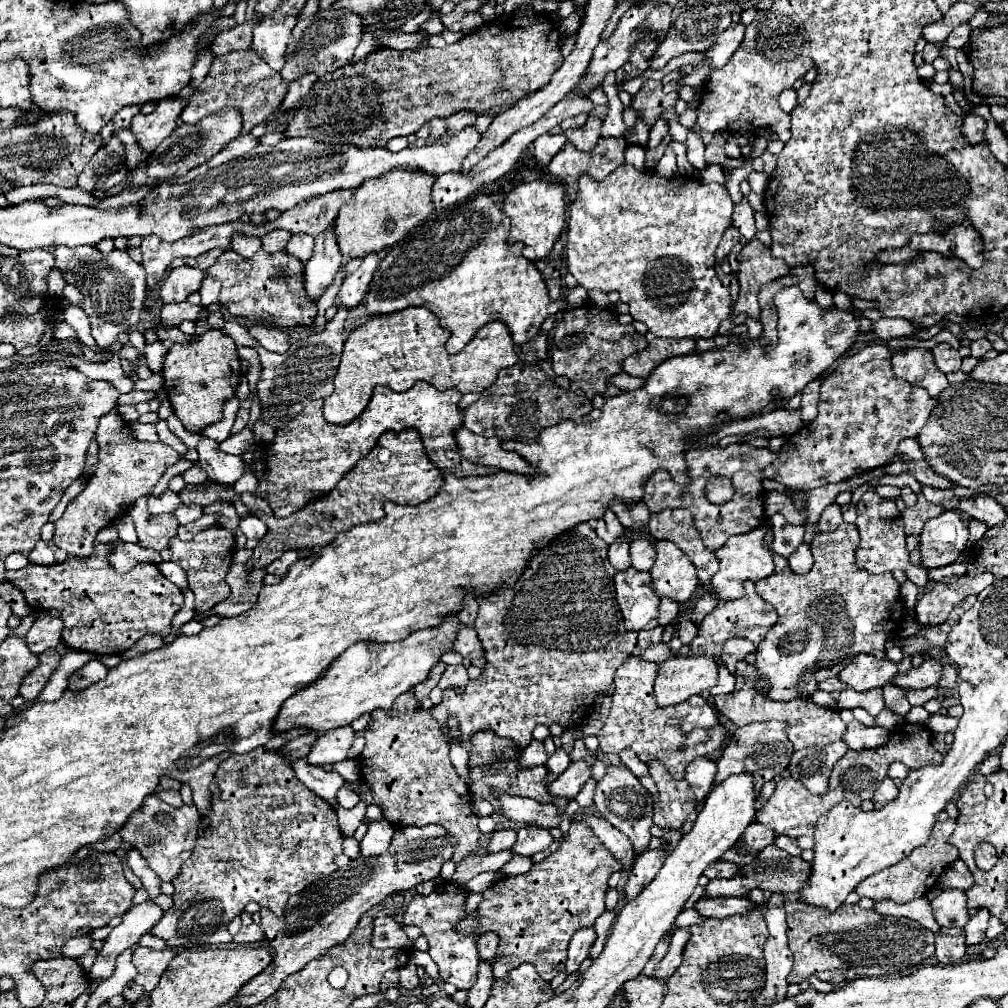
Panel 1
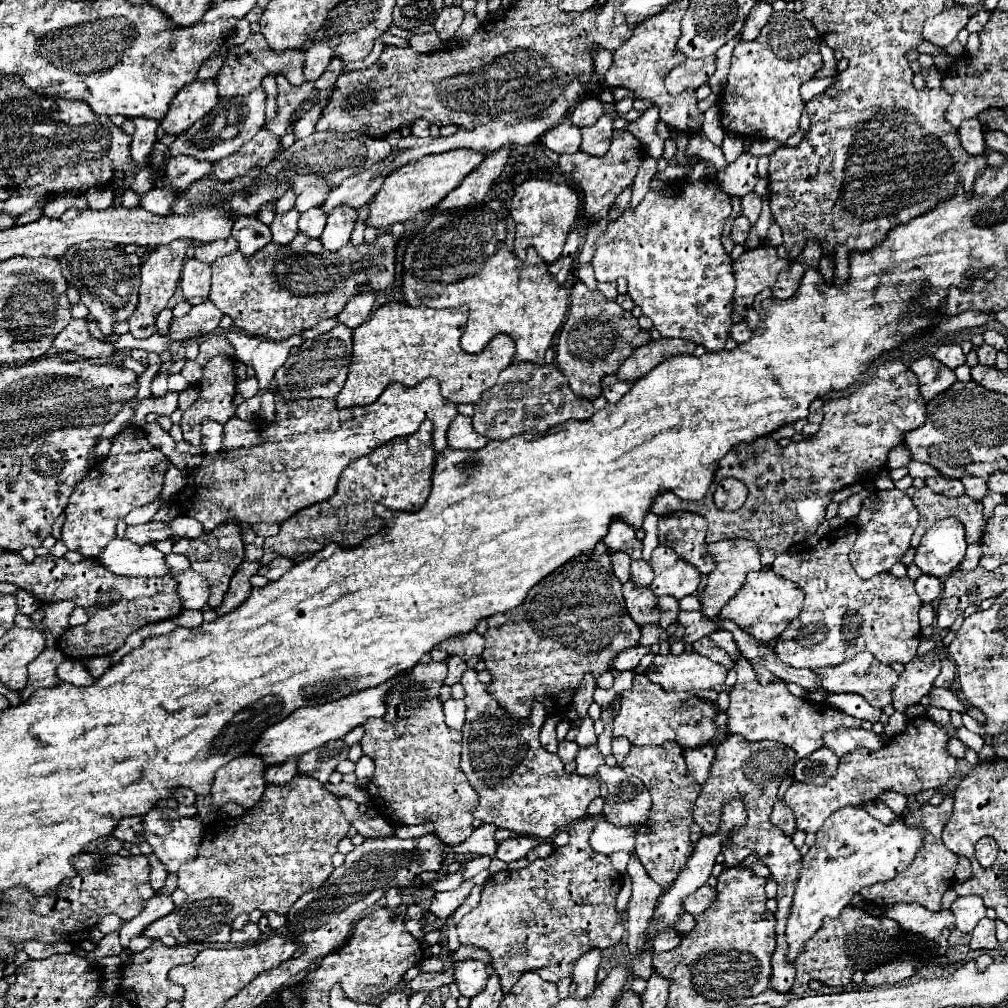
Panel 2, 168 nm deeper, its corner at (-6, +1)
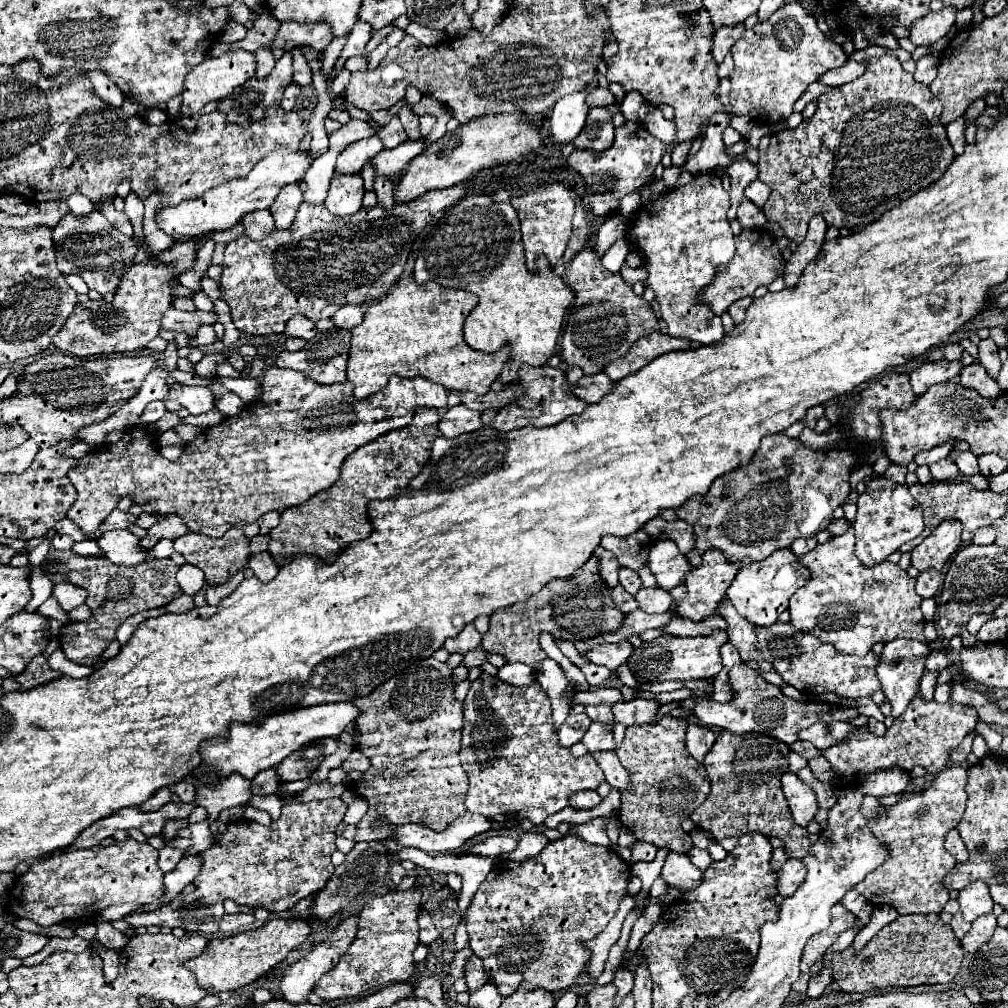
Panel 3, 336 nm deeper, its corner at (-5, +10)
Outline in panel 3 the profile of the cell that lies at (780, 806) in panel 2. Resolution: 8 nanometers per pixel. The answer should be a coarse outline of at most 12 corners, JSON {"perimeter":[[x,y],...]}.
{"perimeter":[[796,773],[782,775],[794,821],[806,827],[818,813],[812,787]]}

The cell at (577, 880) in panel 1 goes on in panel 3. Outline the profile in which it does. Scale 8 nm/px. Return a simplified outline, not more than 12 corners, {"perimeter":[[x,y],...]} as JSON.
{"perimeter":[[574,835],[500,861],[468,909],[502,997],[564,991],[630,867]]}

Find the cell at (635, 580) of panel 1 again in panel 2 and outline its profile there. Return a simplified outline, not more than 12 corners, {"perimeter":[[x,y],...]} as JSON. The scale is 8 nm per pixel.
{"perimeter":[[627,580],[623,598],[635,624],[657,624],[657,596]]}

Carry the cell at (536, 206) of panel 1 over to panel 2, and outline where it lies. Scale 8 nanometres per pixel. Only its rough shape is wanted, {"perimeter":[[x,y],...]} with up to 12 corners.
{"perimeter":[[535,178],[515,190],[515,254],[561,256],[577,218],[569,186]]}

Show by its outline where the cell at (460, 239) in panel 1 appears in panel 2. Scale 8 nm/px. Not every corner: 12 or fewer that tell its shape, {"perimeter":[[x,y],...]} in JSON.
{"perimeter":[[499,200],[435,214],[403,254],[409,306],[469,308],[545,364],[569,294],[519,260]]}

